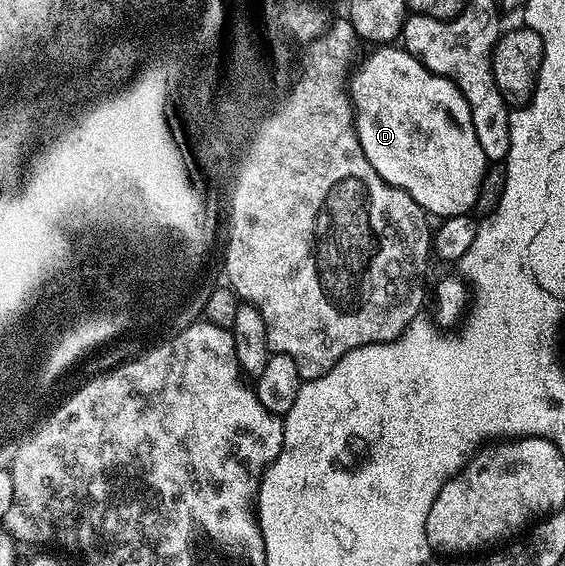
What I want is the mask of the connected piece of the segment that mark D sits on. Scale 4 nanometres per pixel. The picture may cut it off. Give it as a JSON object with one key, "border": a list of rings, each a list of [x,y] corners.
{"border":[[[382,45],[371,51],[374,52],[353,68],[348,79],[350,105],[354,109],[354,129],[358,134],[360,149],[364,149],[364,157],[368,157],[368,165],[372,165],[372,169],[376,169],[376,173],[380,173],[388,185],[408,192],[412,201],[426,210],[427,216],[438,215],[439,220],[444,220],[471,214],[480,199],[488,160],[484,149],[480,149],[464,93],[460,93],[451,79],[434,75],[422,64],[422,60],[410,55],[401,46]]]}

